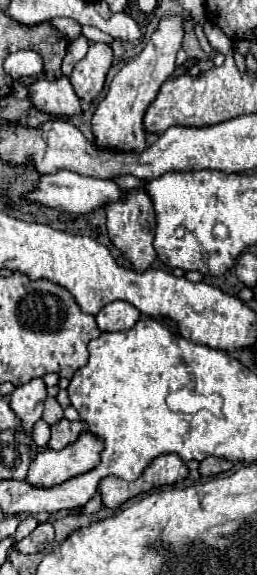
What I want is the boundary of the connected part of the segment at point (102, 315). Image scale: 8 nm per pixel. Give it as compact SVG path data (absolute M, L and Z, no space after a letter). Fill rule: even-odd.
M117 300L117 302L107 304L97 314L97 326L107 332L119 332L119 330L133 328L135 322L139 320L139 316L141 316L141 312L133 304Z

